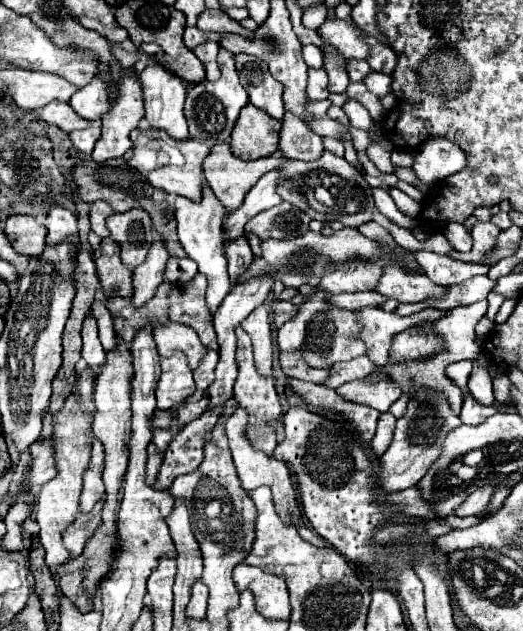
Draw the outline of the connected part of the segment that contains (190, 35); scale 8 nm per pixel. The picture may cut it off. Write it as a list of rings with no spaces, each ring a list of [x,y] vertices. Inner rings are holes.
[[[186,27],[186,31],[184,31],[184,45],[188,49],[194,49],[202,41],[218,41],[218,33],[204,33],[198,27]]]

